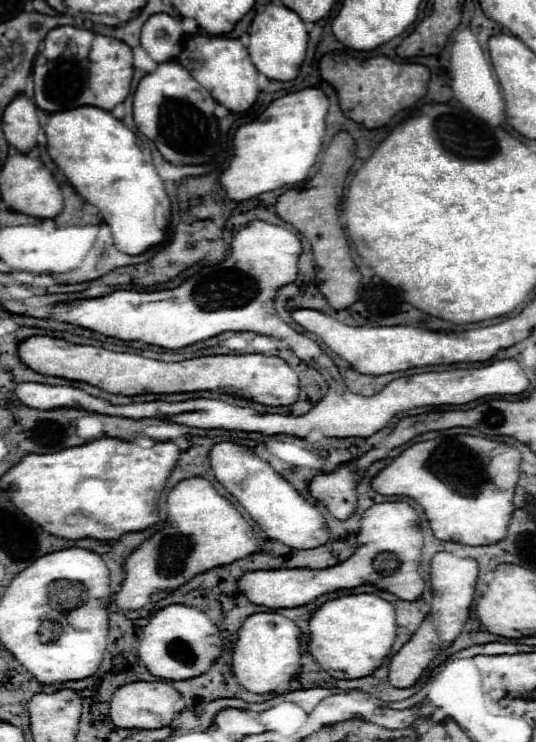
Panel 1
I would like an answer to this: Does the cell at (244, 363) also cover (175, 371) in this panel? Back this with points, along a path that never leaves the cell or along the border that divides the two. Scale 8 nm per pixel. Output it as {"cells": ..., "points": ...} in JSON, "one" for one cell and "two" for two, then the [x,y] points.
{"cells":"one","points":[[210,371]]}

